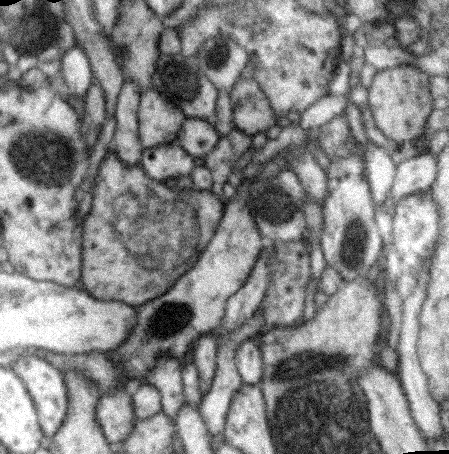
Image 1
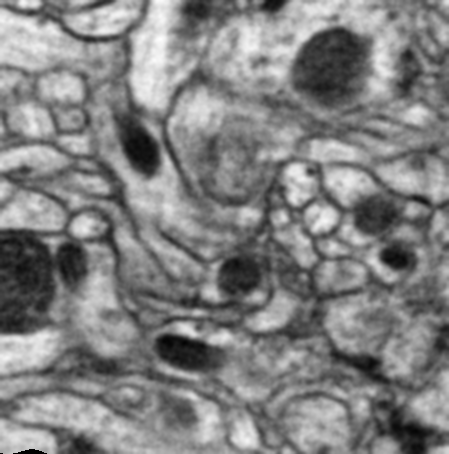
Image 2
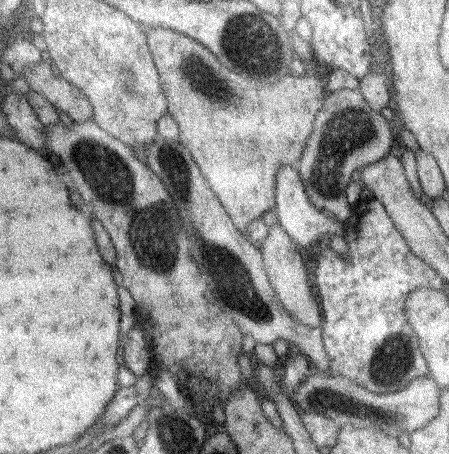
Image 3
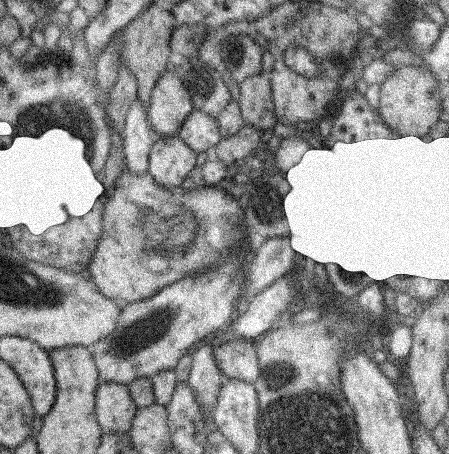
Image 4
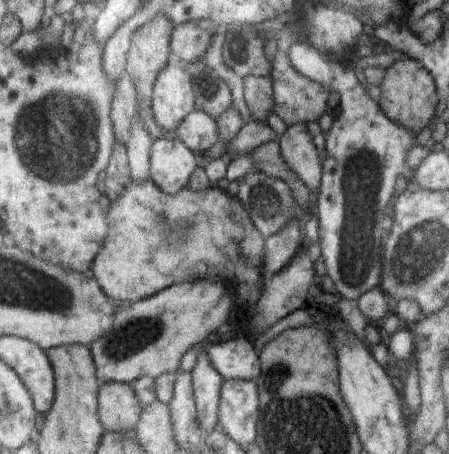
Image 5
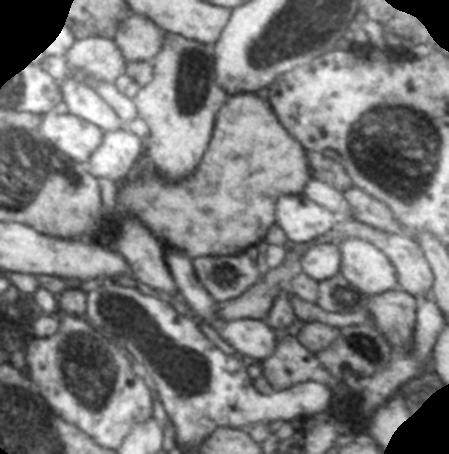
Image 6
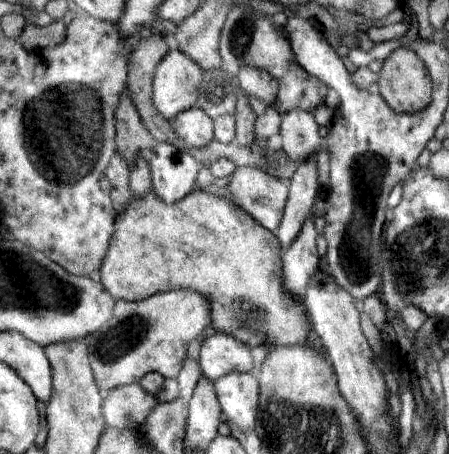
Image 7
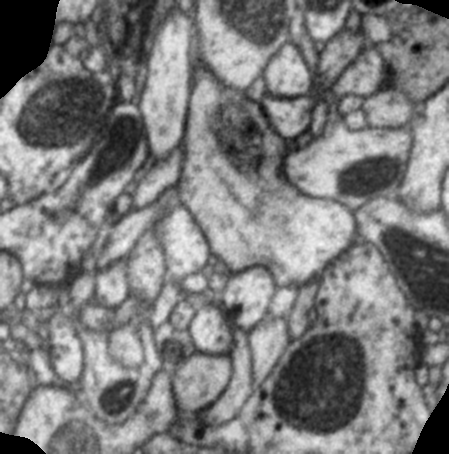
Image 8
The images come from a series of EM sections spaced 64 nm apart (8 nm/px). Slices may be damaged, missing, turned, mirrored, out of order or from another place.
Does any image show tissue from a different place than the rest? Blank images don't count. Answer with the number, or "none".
3

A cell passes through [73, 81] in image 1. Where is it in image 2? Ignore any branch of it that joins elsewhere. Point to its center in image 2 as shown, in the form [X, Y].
[416, 117]

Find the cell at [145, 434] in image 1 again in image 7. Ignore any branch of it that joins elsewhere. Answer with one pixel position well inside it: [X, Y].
[165, 425]

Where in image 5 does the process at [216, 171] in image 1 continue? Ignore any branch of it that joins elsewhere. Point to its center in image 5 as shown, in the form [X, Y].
[254, 133]

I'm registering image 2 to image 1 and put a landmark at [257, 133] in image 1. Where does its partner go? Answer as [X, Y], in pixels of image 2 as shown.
[311, 277]

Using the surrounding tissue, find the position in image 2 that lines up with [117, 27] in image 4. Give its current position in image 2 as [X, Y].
[437, 148]

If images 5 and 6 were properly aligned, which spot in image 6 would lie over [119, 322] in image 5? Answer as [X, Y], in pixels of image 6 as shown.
[209, 86]

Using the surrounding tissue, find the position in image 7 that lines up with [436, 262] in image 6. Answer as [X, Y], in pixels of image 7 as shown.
[129, 35]

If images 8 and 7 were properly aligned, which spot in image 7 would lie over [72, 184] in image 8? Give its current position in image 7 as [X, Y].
[380, 197]

